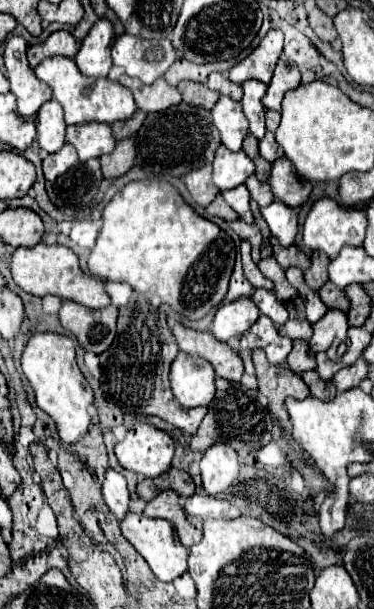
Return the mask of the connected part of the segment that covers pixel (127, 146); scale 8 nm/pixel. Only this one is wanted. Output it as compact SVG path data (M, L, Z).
M131 137L121 139L113 153L101 157L101 167L103 167L103 177L115 179L125 175L135 163L135 143Z

